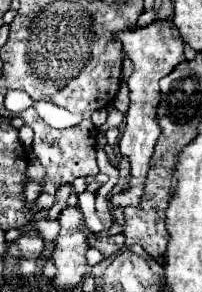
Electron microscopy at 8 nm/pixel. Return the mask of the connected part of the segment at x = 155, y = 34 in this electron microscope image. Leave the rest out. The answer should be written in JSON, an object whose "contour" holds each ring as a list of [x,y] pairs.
{"contour":[[[154,21],[148,27],[136,27],[136,29],[128,29],[124,33],[116,35],[118,41],[122,41],[124,45],[124,53],[130,57],[134,71],[128,77],[128,89],[130,89],[130,109],[126,113],[126,127],[122,131],[120,137],[120,153],[126,155],[130,159],[130,189],[128,191],[120,191],[112,197],[114,205],[132,205],[136,201],[140,201],[142,191],[144,191],[144,179],[146,173],[150,169],[150,157],[154,153],[154,145],[158,141],[160,135],[160,127],[156,123],[156,107],[160,103],[160,87],[158,81],[160,77],[164,77],[168,71],[172,71],[182,59],[184,59],[184,41],[178,33],[178,29],[174,27],[172,21]]]}

